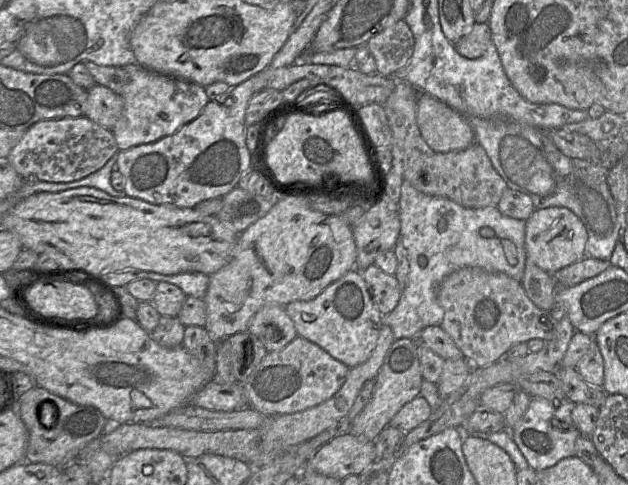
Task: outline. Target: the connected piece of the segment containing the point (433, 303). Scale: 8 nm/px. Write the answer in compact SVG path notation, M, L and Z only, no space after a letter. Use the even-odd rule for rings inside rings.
M403 180L399 200L400 238L407 251L409 272L397 306L383 315L383 323L390 326L395 339L418 339L419 333L428 326L441 326L444 309L437 298L437 289L449 274L464 267L477 267L489 272L502 272L515 280L522 281L525 271L526 253L526 221L507 217L495 206L484 208L467 208L456 202L439 196L426 195L415 189L408 181ZM483 227L494 230L494 236L484 238L480 235ZM502 240L511 240L517 249L517 263L508 263L504 254Z

